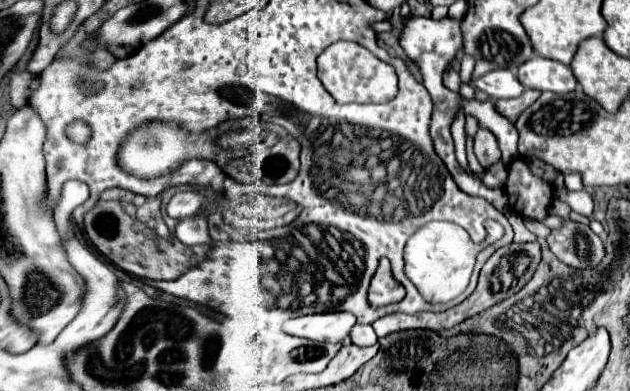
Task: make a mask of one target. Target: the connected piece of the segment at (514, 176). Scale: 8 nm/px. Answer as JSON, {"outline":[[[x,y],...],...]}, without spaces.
{"outline":[[[515,158],[509,164],[509,178],[505,182],[511,208],[525,218],[545,220],[553,202],[553,186],[535,176],[523,158]]]}

